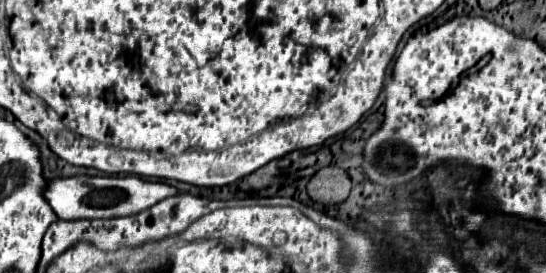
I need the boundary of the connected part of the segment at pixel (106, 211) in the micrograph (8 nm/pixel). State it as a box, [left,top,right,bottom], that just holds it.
[44,175,178,219]

